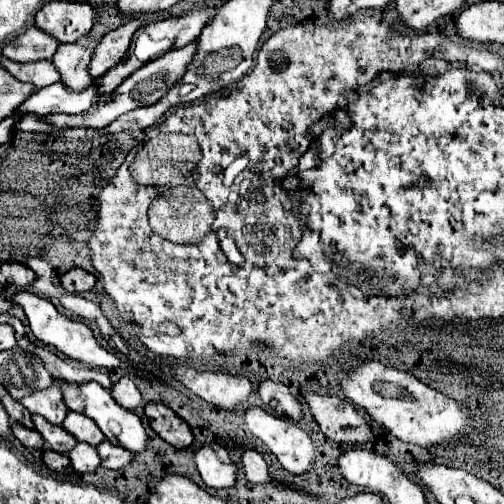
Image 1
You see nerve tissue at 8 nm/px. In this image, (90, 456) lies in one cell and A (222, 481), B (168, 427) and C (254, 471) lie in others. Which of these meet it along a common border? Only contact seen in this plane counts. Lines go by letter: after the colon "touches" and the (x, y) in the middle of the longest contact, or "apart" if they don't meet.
A: apart
B: apart
C: apart

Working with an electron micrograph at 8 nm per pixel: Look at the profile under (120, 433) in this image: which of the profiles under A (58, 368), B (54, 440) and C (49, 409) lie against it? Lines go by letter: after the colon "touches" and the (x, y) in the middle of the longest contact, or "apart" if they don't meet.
A: touches (81, 383)
B: apart
C: touches (62, 396)

